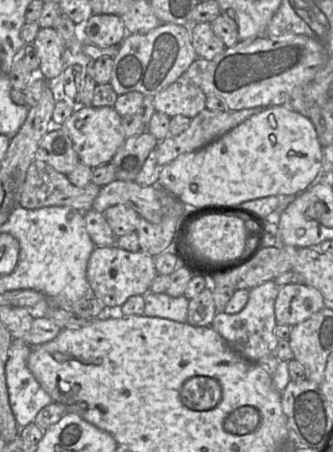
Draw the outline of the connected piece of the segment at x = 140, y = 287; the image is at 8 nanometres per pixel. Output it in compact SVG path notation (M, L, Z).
M116 245L96 246L89 257L86 270L91 295L101 300L106 308L120 308L131 296L147 294L158 274L154 258L141 250L130 252Z

